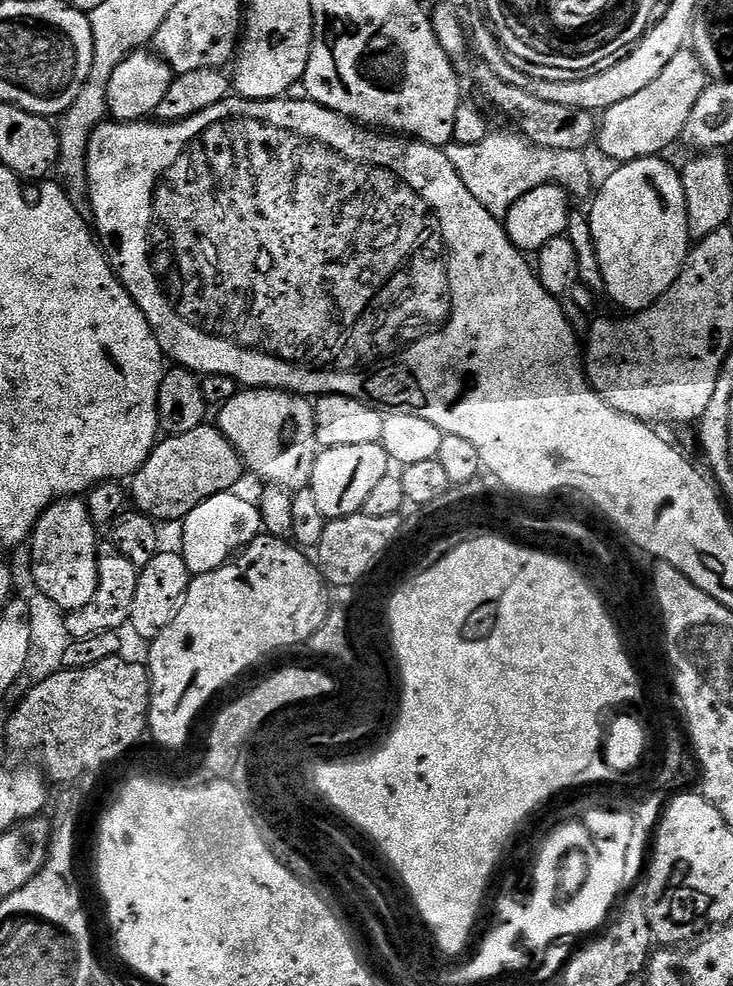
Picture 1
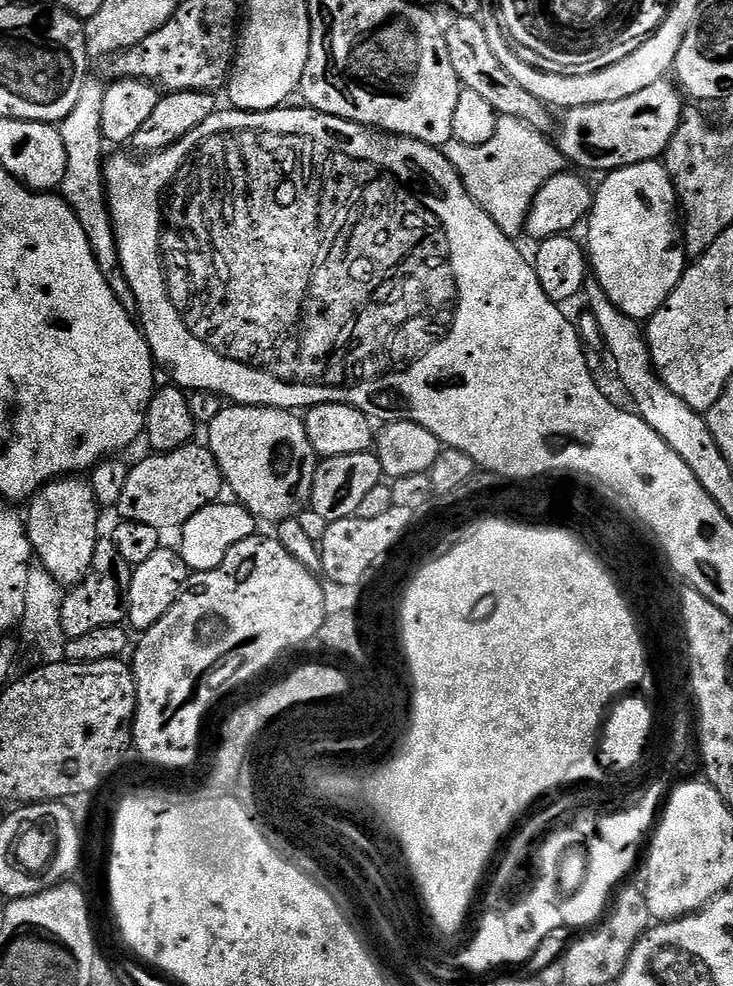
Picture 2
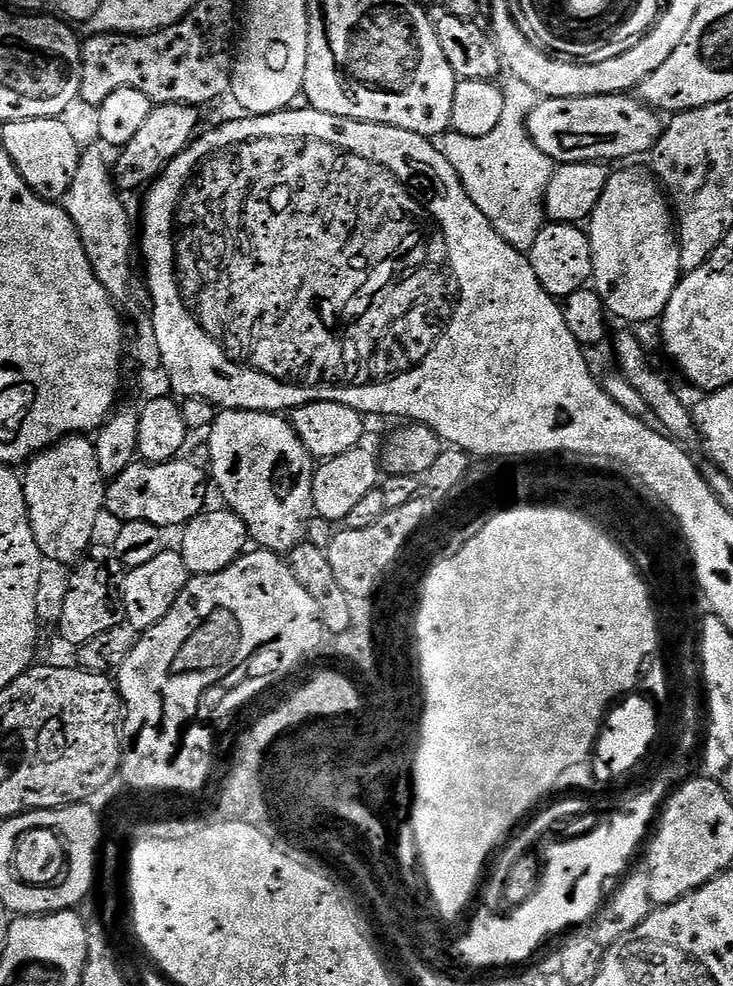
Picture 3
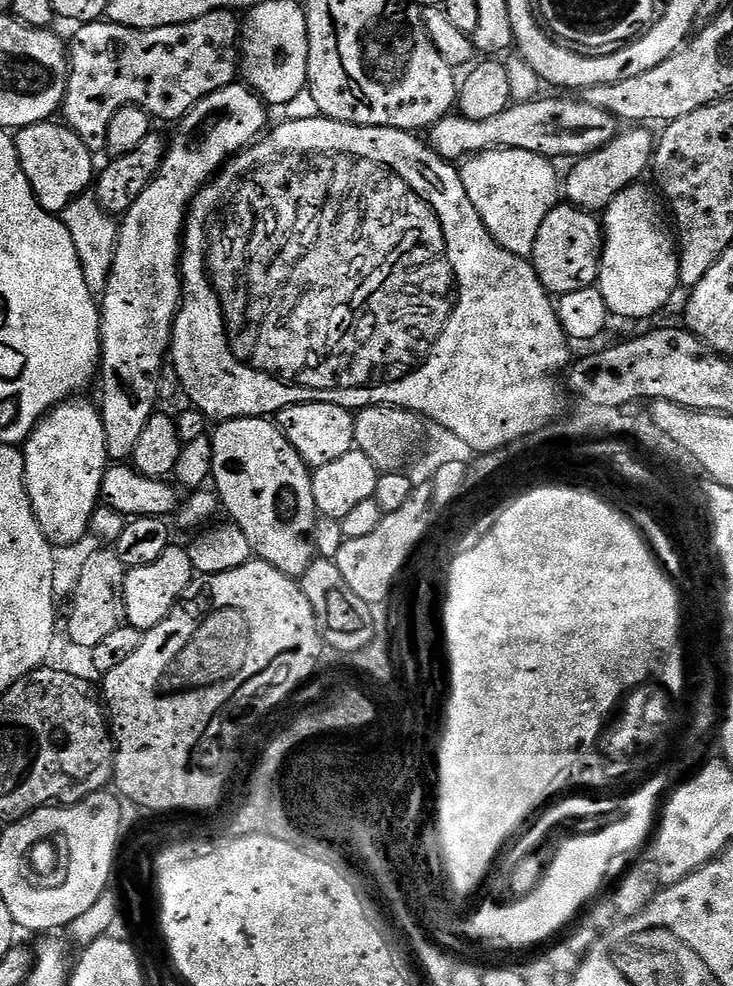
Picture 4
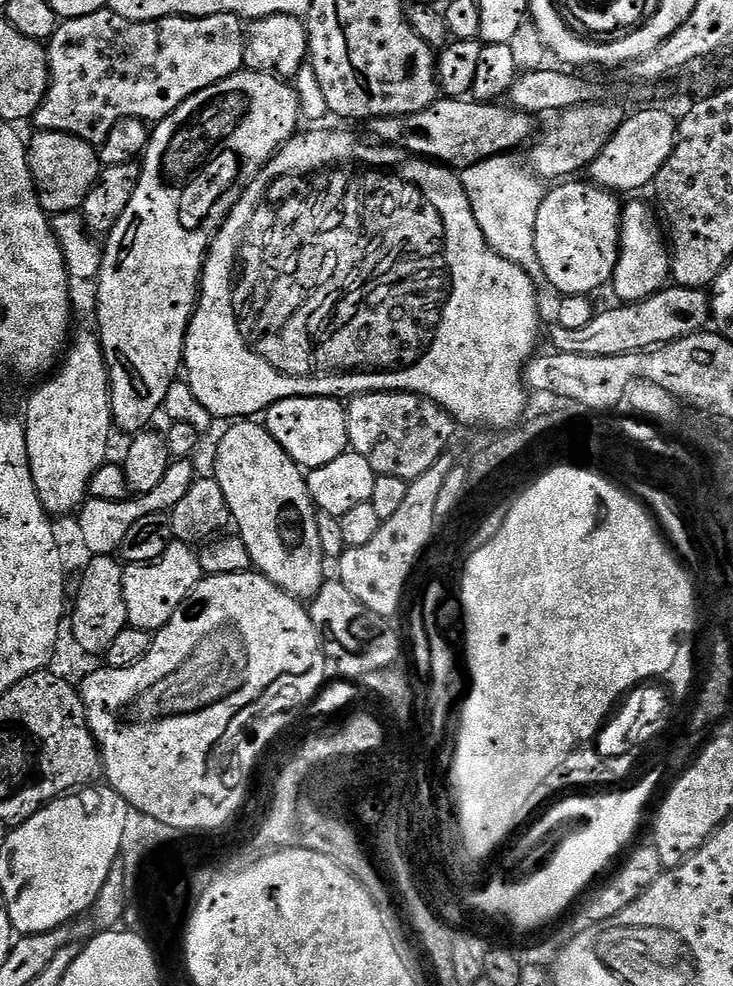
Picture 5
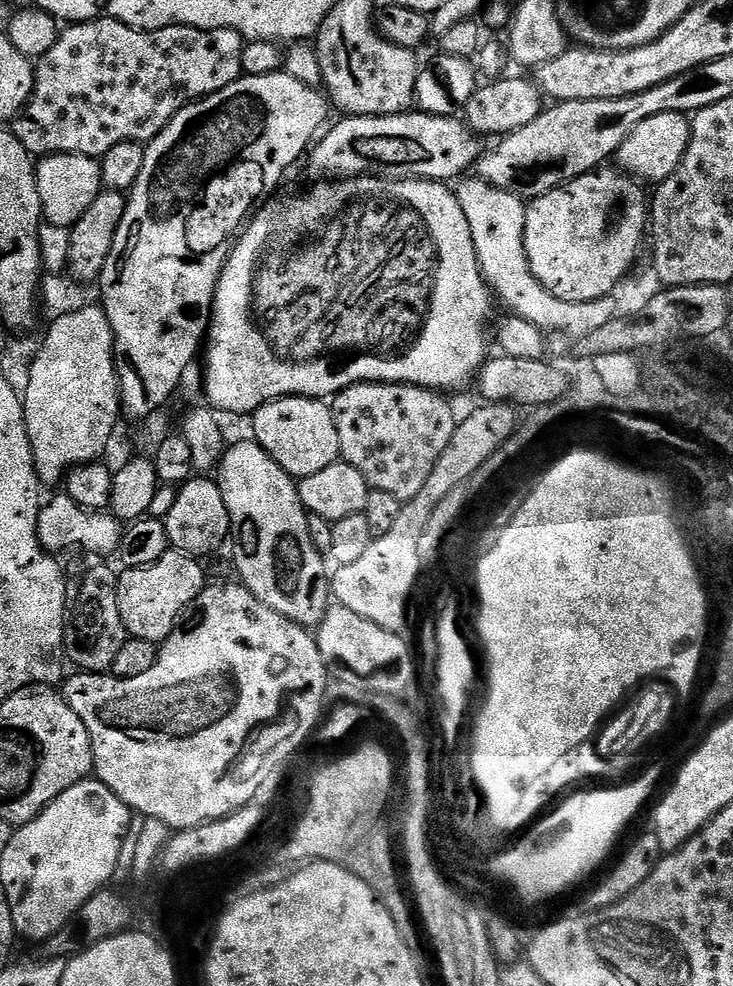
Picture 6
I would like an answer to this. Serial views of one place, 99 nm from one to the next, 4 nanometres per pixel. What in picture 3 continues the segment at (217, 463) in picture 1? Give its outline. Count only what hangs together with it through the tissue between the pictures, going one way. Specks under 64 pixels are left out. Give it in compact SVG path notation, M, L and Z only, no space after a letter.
M184 459L167 460L161 464L137 462L122 470L122 474L111 477L104 494L107 515L112 515L116 522L150 522L165 530L179 529L191 522L205 511L210 476L194 461Z

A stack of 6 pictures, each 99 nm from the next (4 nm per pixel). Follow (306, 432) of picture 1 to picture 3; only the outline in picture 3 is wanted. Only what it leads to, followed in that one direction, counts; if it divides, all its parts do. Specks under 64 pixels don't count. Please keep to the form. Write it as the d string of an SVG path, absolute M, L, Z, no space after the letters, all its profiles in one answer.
M224 410L217 415L207 436L208 452L212 455L211 479L215 487L217 484L221 494L228 499L227 507L238 513L248 525L251 539L255 543L257 540L260 543L257 545L261 549L277 554L291 553L293 548L305 543L308 524L314 519L312 503L314 457L300 440L300 435L292 429L291 423L283 415L275 412Z

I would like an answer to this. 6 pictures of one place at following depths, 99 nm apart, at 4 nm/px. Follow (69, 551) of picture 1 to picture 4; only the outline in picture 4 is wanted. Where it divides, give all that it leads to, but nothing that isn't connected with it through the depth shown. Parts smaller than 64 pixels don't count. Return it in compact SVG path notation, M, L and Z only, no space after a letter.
M73 398L56 405L40 419L36 429L22 445L24 453L24 485L28 488L30 506L42 534L51 545L70 546L89 535L92 516L101 503L102 478L108 472L110 461L106 450L106 430L95 403L84 398Z

